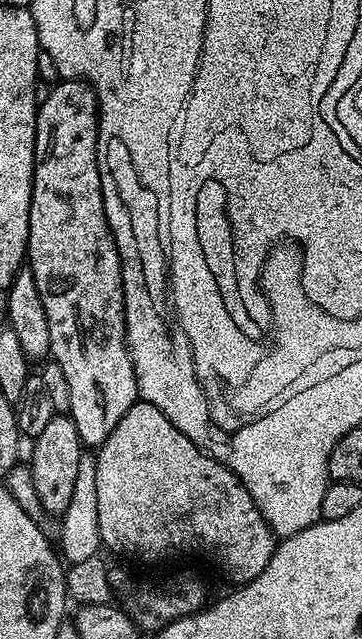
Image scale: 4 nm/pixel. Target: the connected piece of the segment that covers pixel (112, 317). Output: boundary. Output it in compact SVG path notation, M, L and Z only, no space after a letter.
M61 80L48 90L37 110L27 268L34 274L46 310L52 363L63 366L71 390L68 415L79 430L82 445L100 446L139 397L135 370L125 345L121 256L109 231L97 169L98 91L87 80Z

